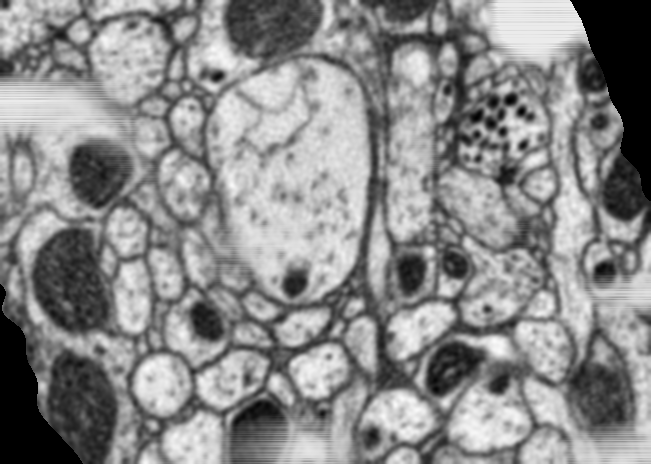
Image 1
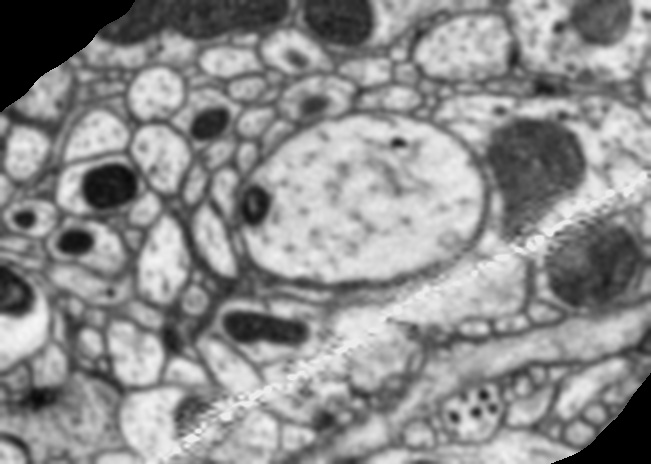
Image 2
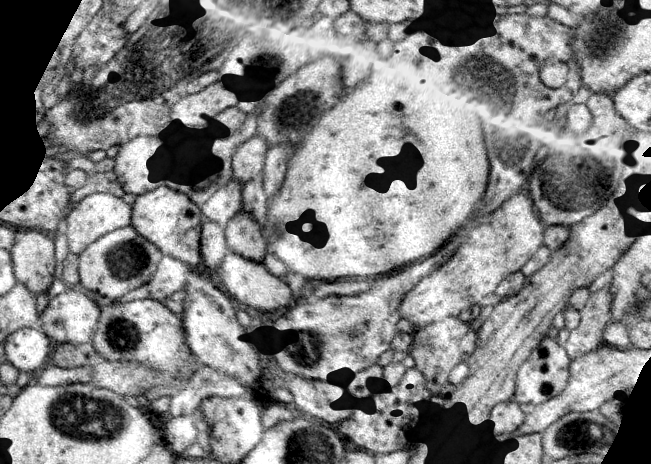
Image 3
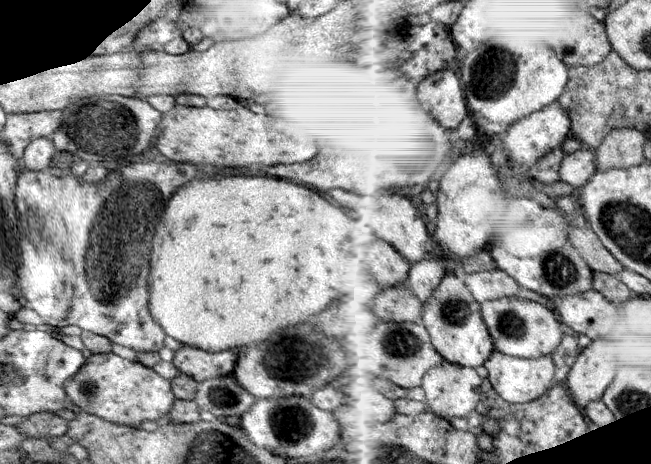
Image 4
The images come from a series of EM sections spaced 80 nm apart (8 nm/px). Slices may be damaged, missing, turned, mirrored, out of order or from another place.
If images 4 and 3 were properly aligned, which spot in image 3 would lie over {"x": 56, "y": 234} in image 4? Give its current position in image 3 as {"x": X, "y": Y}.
{"x": 538, "y": 82}

